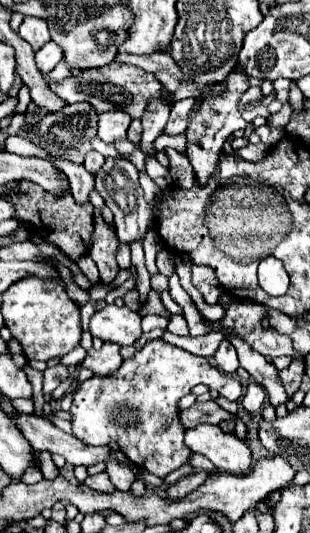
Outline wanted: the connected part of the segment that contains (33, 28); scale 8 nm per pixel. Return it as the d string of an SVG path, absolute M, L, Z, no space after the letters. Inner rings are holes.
M25 17L19 27L19 35L31 43L33 51L41 49L47 41L51 41L47 31L47 21L43 21L41 17Z

